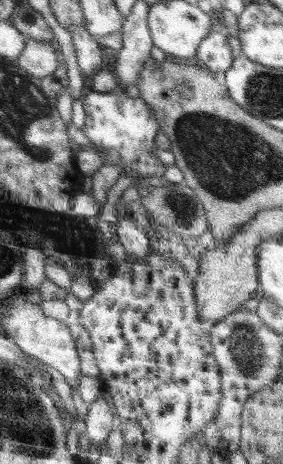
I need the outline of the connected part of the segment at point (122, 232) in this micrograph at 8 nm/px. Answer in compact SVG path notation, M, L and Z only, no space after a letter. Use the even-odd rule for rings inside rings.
M126 214L124 218L118 220L117 234L119 241L129 258L133 260L145 260L151 252L151 246L149 245L149 238L144 233L141 226L138 226L129 214Z

